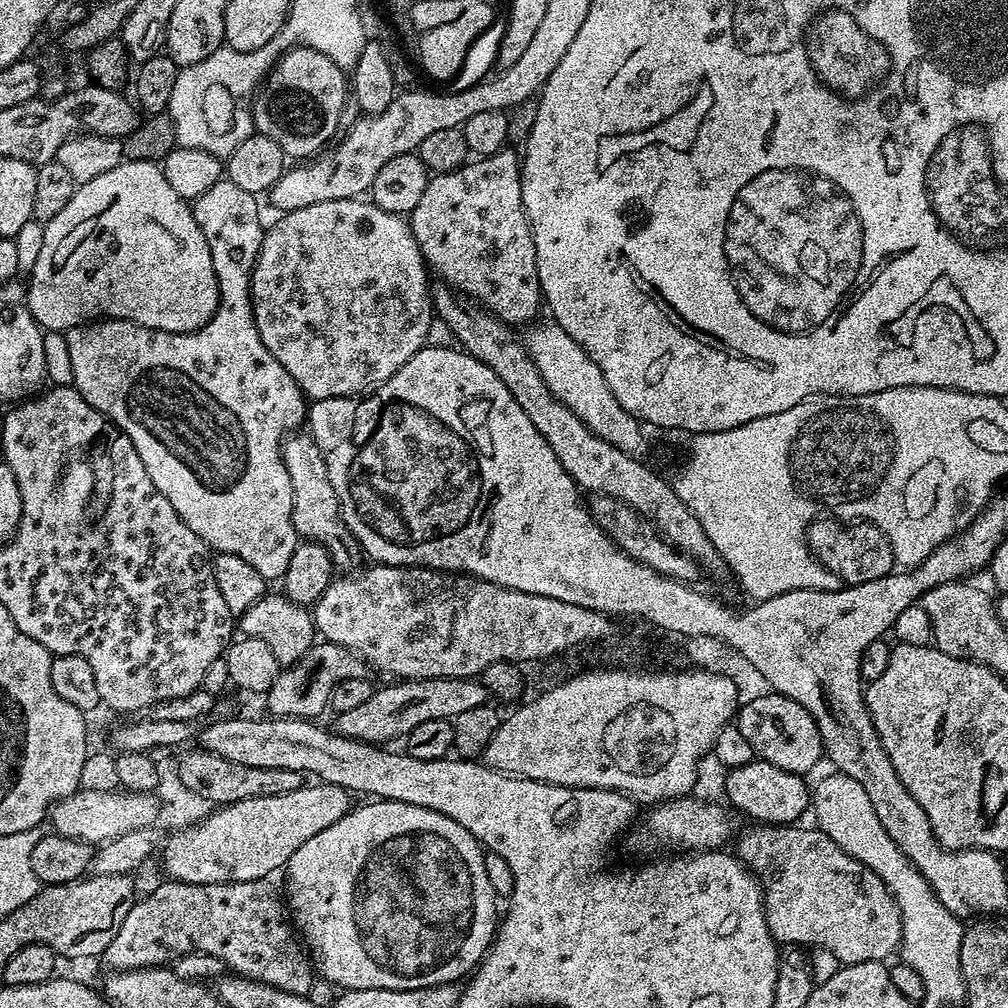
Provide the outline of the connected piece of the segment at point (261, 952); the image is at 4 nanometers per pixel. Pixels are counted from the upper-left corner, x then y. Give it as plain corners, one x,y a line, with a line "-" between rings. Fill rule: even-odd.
165,879
163,883
149,896
141,895
130,914
126,914
126,922
118,926
114,942
106,946
102,957
103,963
109,964
109,969
125,972
135,968
168,966
187,952
199,950
214,958
222,958
222,962
233,973
245,976
248,980
257,980
295,996
308,996
311,993
314,965
290,923
281,893
279,896
275,886
268,884
272,882
262,879
233,884
183,884
177,880

